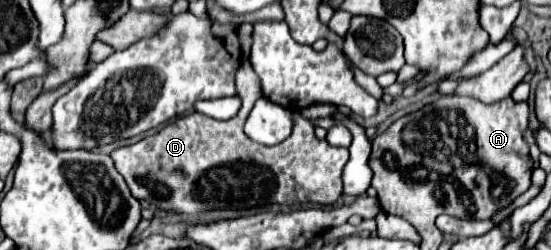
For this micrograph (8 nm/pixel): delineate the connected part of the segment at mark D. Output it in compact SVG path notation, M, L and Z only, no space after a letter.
M247 58L241 60L235 76L241 108L231 120L221 122L193 112L137 144L111 152L115 168L125 178L131 194L161 210L193 216L207 210L243 210L249 204L335 204L343 194L341 174L349 160L349 150L317 140L315 126L301 112L293 112L293 132L287 140L275 146L251 142L243 132L243 124L261 96L261 84Z

